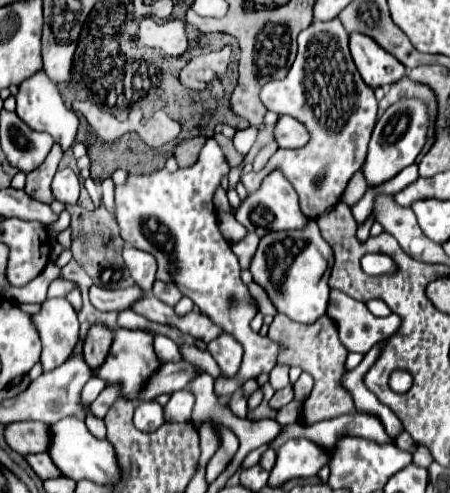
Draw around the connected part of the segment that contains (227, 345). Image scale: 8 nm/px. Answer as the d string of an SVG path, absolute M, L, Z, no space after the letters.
M221 333L215 341L207 345L207 351L213 355L213 359L217 361L225 377L235 377L239 373L243 347L233 337L227 337L227 333Z

